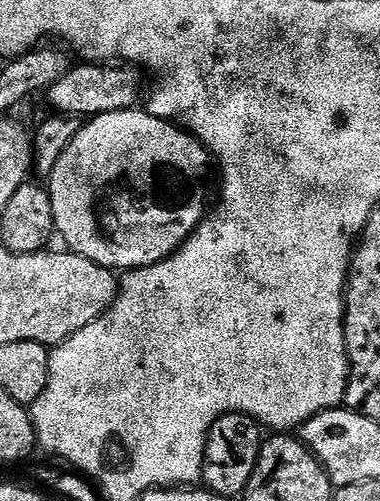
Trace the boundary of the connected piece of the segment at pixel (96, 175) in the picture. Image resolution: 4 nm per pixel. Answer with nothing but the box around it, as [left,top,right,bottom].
[49,108,209,272]

